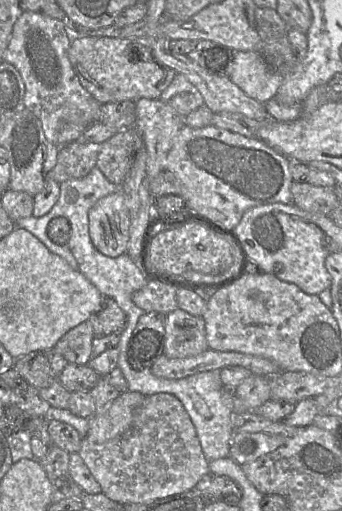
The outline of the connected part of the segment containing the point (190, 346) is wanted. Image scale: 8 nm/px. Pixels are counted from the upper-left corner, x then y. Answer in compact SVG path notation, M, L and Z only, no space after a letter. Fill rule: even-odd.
M179 307L167 314L164 352L169 358L197 356L208 350L205 321Z

